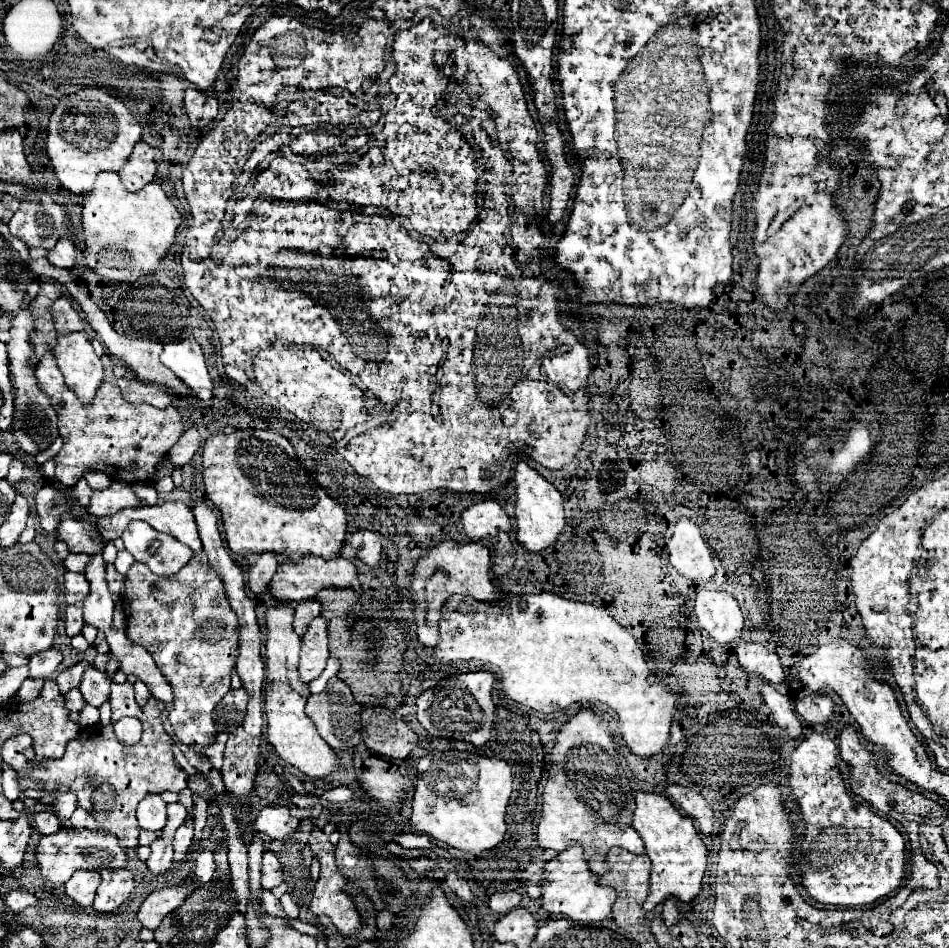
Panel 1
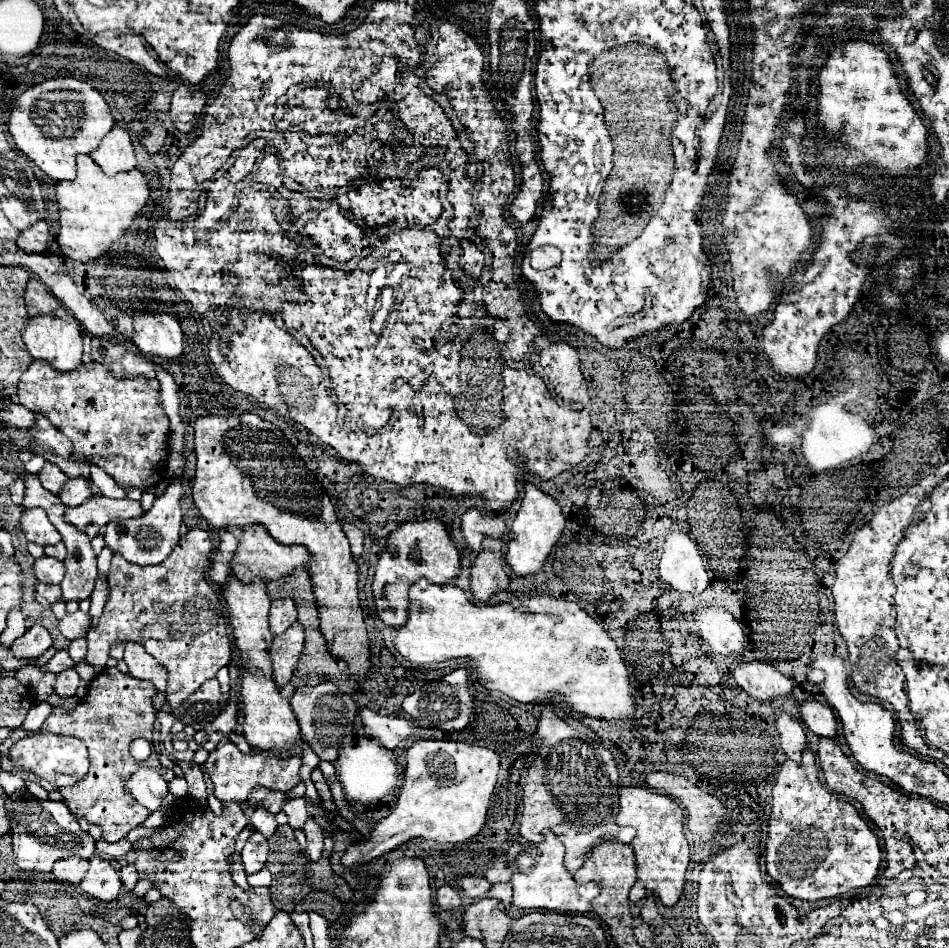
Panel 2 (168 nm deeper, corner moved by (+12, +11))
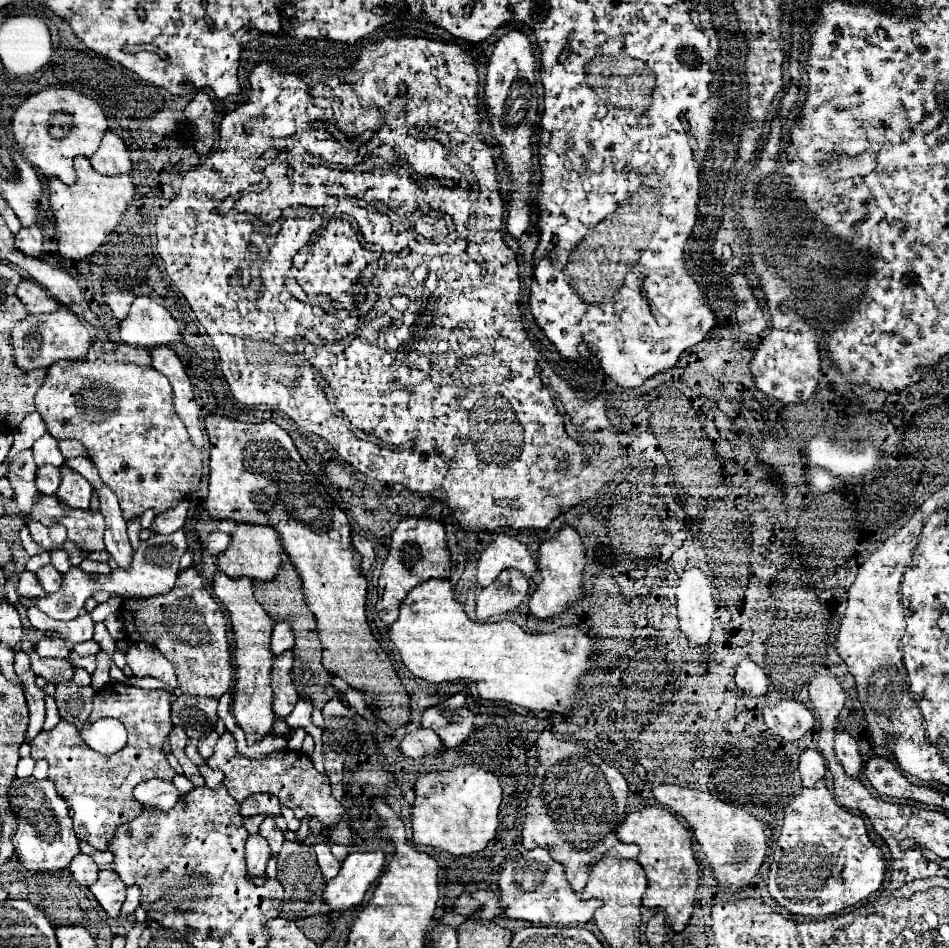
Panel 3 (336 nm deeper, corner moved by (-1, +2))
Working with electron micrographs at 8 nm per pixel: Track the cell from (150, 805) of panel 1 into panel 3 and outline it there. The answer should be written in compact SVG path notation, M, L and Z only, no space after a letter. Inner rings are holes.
M161 779L143 781L135 787L133 793L135 793L135 799L143 807L157 807L163 811L171 809L179 799L179 791L175 789L175 785L169 781L161 781Z

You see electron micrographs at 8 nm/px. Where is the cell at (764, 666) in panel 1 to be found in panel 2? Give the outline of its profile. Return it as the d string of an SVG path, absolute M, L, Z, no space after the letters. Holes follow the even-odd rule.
M738 658L734 680L756 700L768 700L792 692L792 680L766 660Z

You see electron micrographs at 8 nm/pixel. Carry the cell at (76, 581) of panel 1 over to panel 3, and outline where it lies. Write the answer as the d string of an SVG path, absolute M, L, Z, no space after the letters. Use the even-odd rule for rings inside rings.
M45 565L45 567L41 567L35 575L37 575L39 585L45 589L45 593L55 593L55 591L61 587L63 575L57 573L57 569L53 569L53 565Z

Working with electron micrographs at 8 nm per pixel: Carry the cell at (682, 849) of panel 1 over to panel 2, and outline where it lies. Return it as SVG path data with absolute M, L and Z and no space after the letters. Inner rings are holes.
M622 788L620 790L620 814L616 816L620 826L632 826L636 836L632 848L636 854L638 880L630 890L630 900L638 902L650 894L658 894L660 902L672 906L684 892L686 868L688 868L688 840L684 836L682 808L664 794L656 794L648 788Z

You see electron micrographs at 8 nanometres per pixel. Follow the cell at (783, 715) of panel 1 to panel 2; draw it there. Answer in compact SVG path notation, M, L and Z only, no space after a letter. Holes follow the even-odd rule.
M774 708L774 714L776 714L776 728L780 734L782 750L788 754L788 758L798 762L800 754L804 750L804 744L806 744L804 728L800 726L800 722L796 718L788 716L782 708Z

